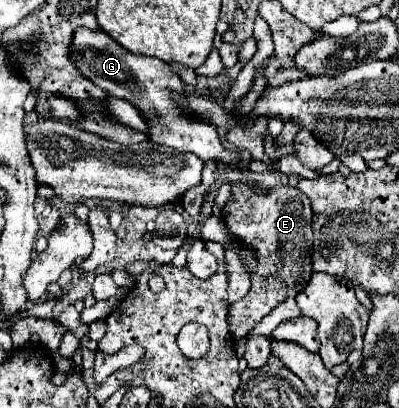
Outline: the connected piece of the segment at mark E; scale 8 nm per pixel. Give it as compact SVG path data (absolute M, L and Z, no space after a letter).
M232 183L232 195L222 209L222 221L228 233L258 255L258 267L252 271L252 287L240 301L230 305L228 325L234 339L244 337L264 315L288 297L296 297L310 281L312 271L312 207L310 199L296 187L280 187L270 195L256 195L246 183Z

